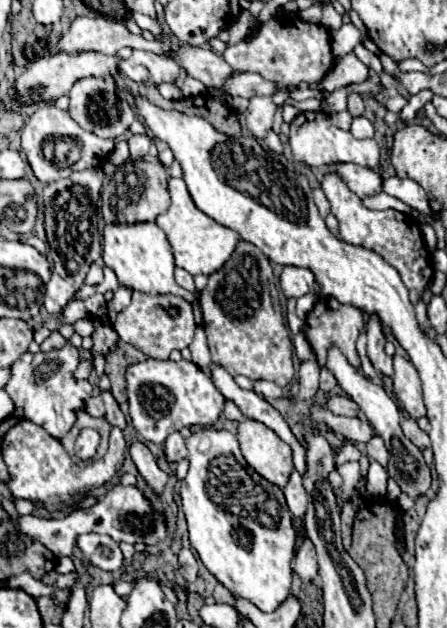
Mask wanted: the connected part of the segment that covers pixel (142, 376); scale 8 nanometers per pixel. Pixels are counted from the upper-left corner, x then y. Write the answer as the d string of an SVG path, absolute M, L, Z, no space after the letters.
M148 358L146 362L138 362L128 368L126 380L132 424L144 440L150 440L154 444L162 444L170 432L186 426L210 428L224 412L224 396L214 388L210 378L190 360L172 362Z

